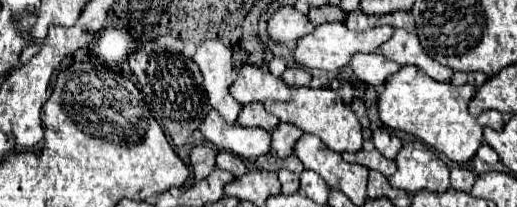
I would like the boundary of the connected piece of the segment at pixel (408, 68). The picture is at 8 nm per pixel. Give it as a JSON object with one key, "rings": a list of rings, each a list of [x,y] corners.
{"rings":[[[404,65],[386,79],[384,91],[378,95],[378,117],[392,129],[406,131],[422,139],[428,147],[444,153],[456,163],[470,161],[482,145],[482,119],[468,115],[468,99],[476,89],[472,85],[450,85],[434,81],[414,65]]]}

